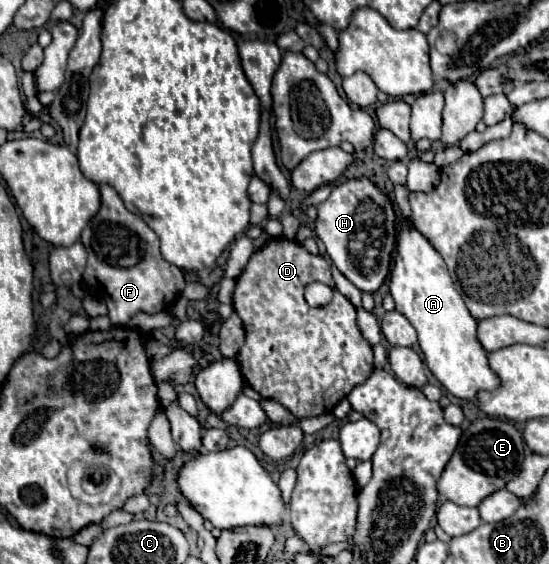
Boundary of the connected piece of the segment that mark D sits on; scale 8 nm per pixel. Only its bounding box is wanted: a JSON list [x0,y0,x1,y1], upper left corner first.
[233,239,373,419]

